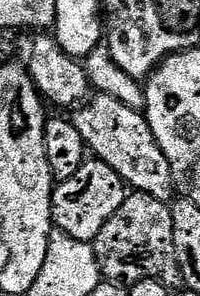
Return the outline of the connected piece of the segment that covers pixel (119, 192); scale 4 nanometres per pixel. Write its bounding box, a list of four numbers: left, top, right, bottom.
[51,160,129,242]

